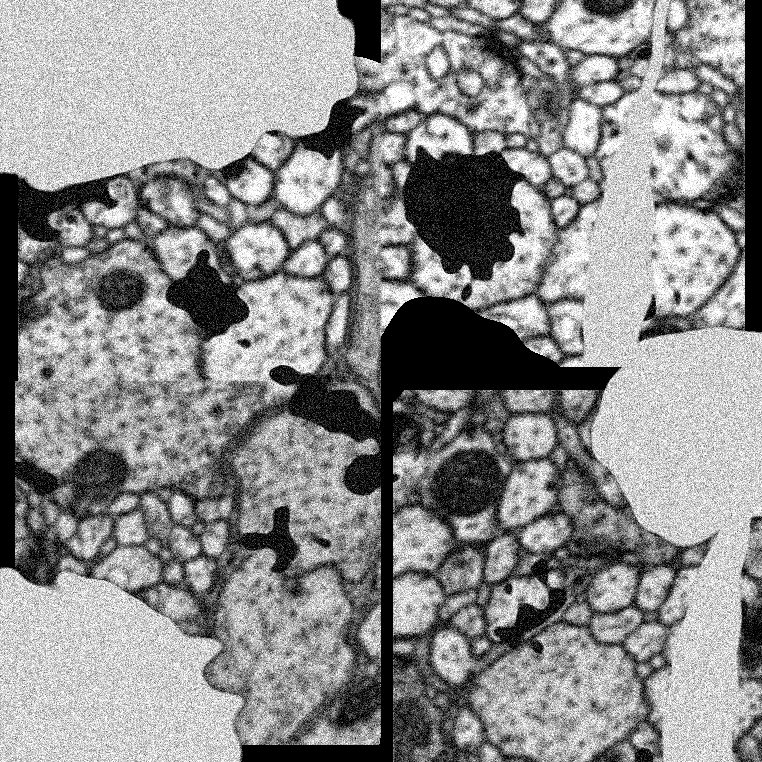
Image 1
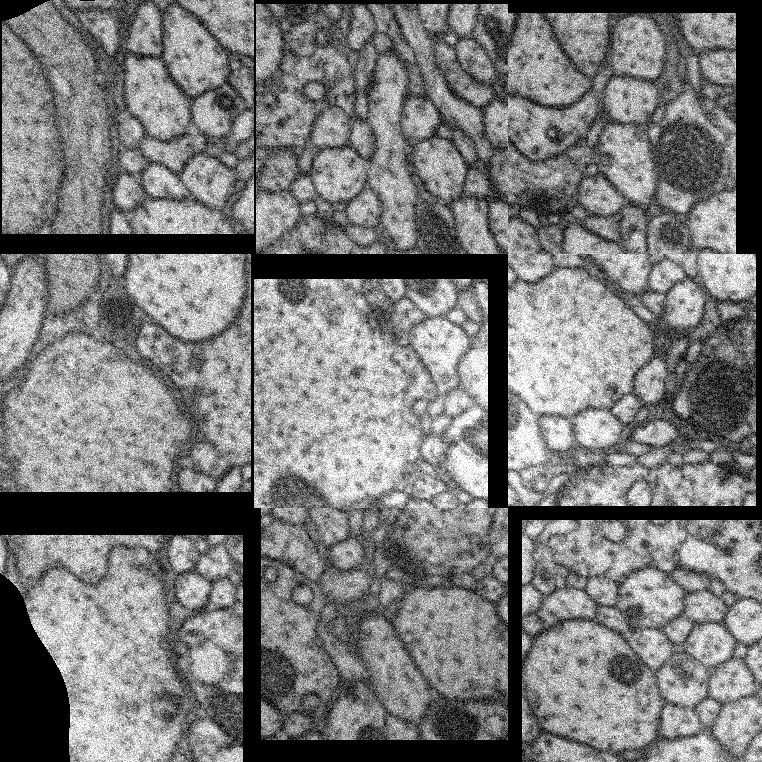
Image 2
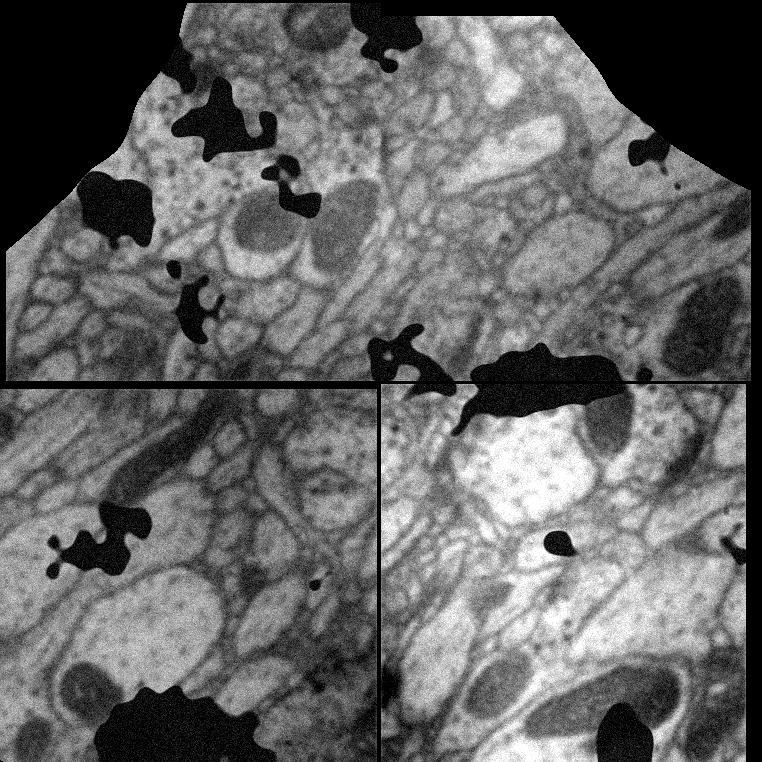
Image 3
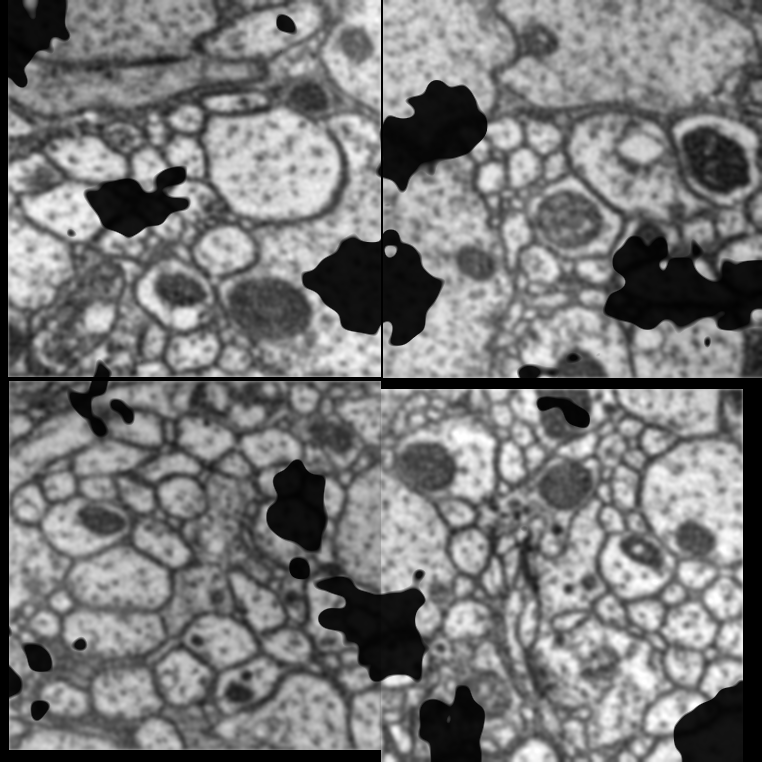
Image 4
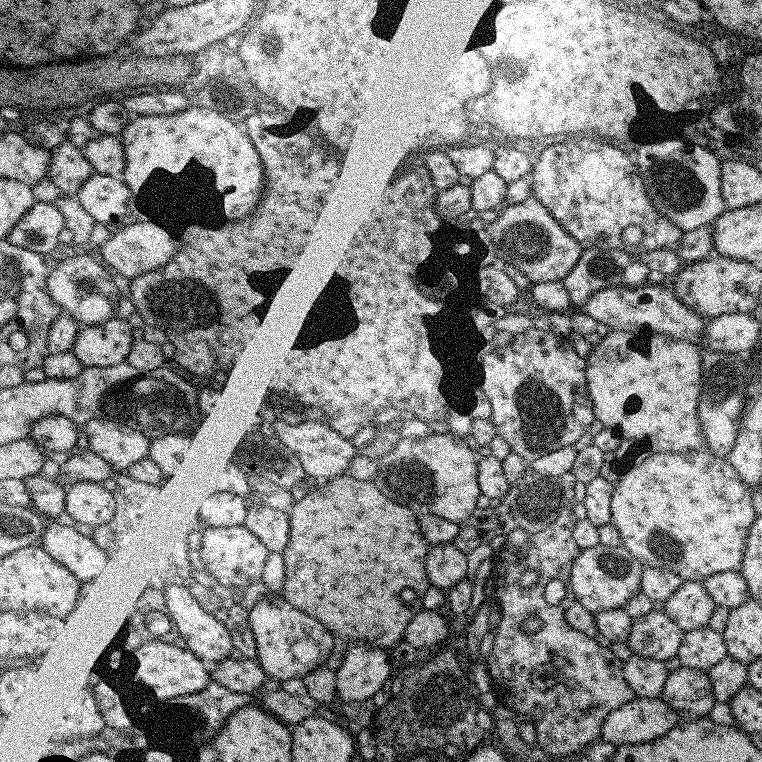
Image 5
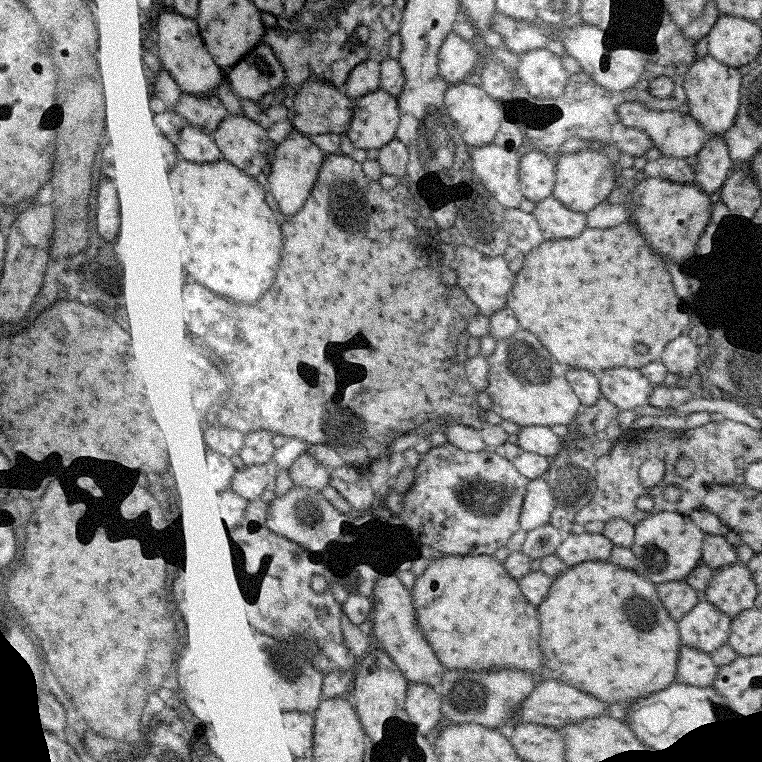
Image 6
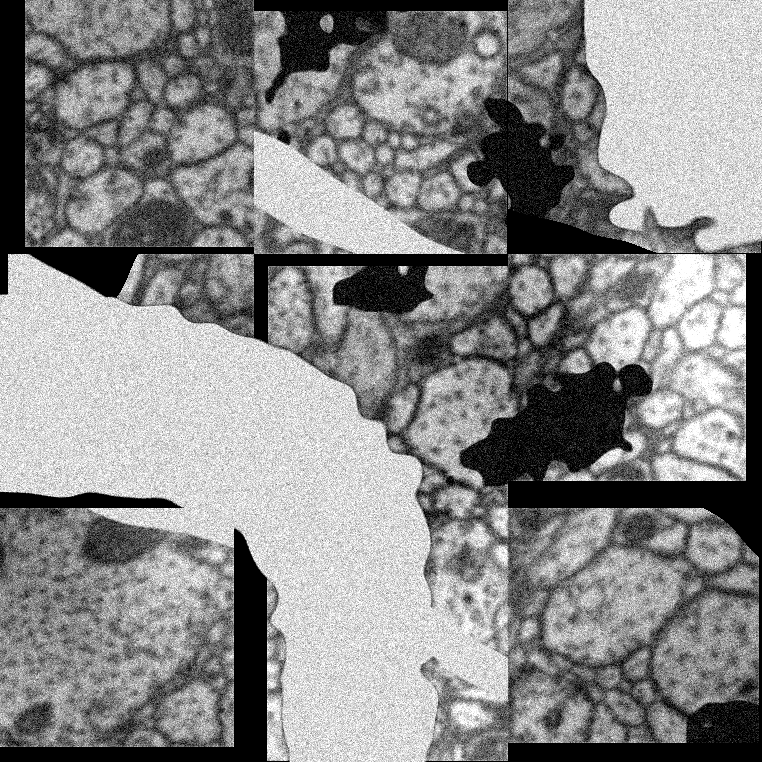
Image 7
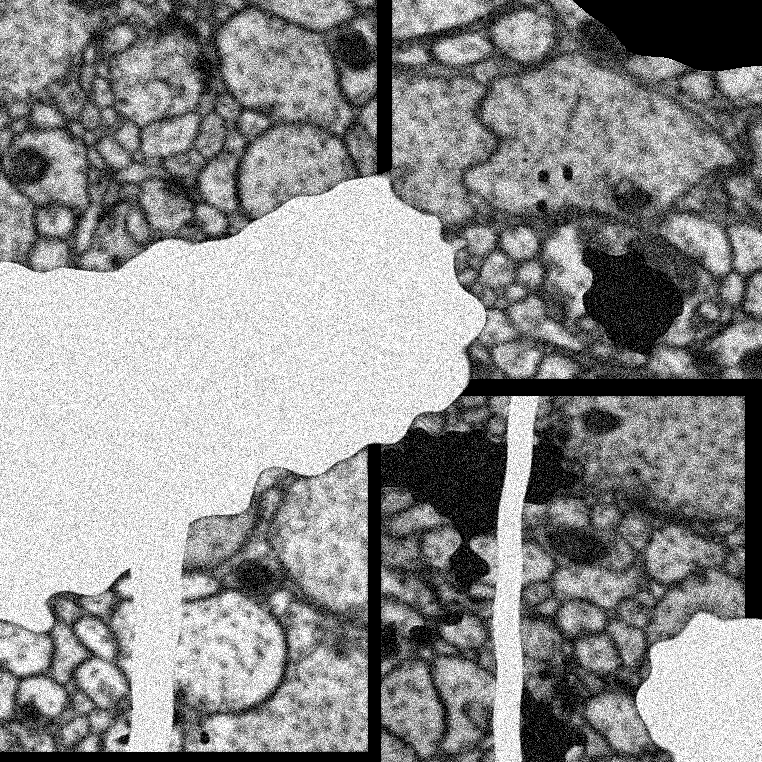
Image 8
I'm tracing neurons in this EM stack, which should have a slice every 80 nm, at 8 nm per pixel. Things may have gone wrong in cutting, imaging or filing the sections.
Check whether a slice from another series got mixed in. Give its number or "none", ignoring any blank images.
3

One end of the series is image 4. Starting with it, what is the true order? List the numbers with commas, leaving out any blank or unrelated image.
4, 5, 6, 1, 2, 8, 7

